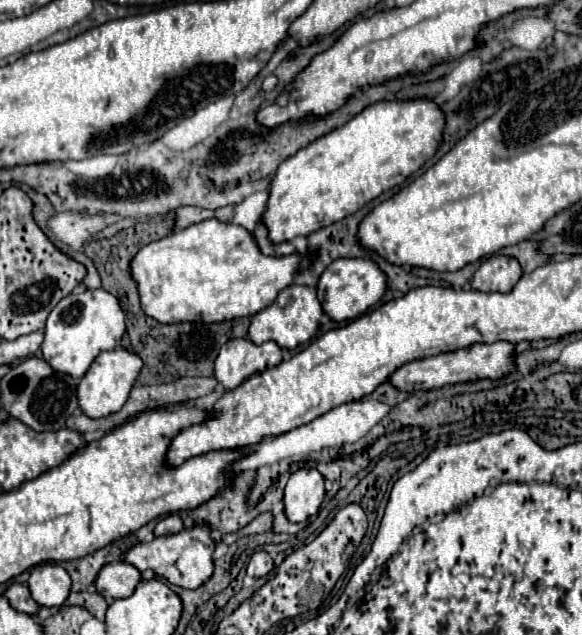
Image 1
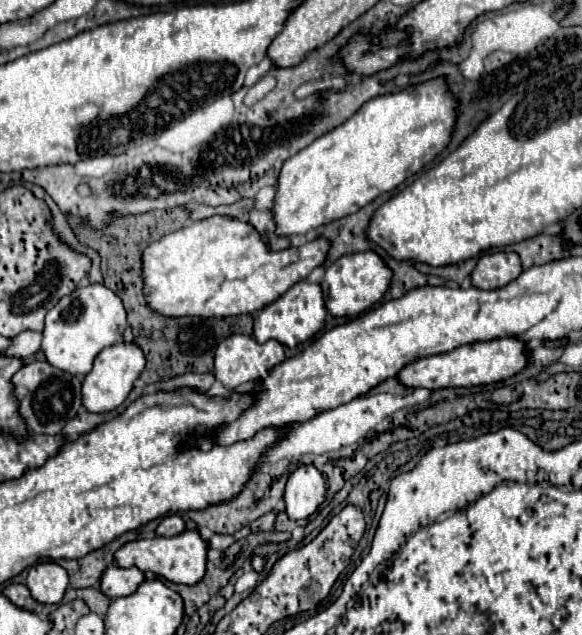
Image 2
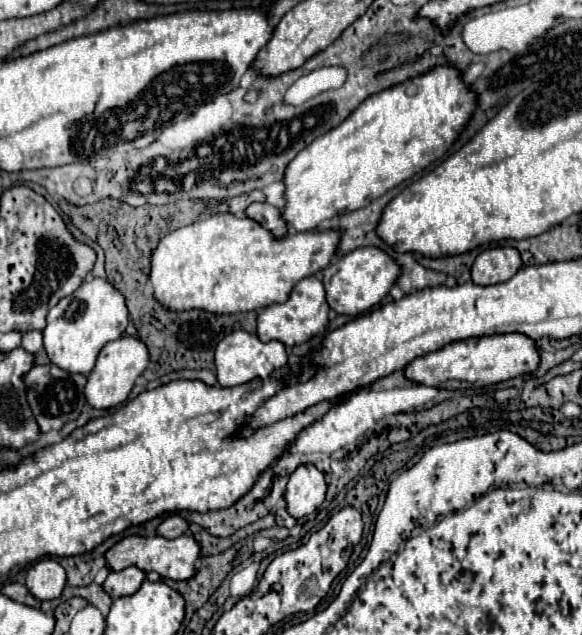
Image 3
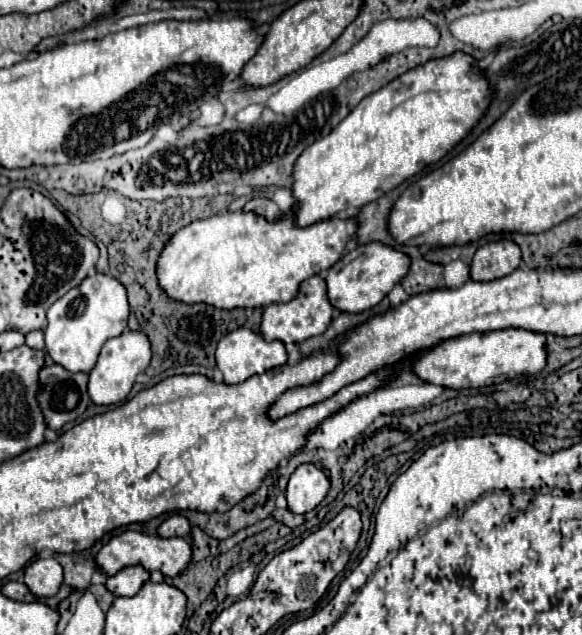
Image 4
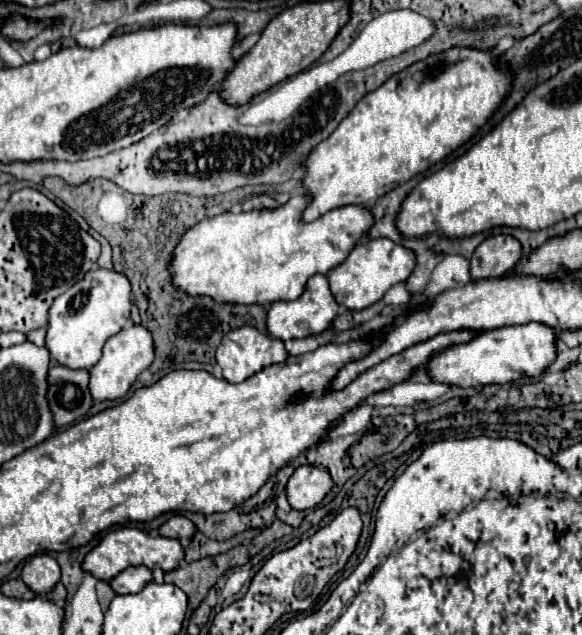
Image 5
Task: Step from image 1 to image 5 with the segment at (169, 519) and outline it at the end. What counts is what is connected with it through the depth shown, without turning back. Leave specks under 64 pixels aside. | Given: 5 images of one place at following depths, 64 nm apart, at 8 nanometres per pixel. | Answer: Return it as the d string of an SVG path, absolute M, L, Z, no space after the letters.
M172 516L168 522L160 526L160 534L166 538L176 538L176 540L188 540L196 532L196 526L186 518L186 516Z

